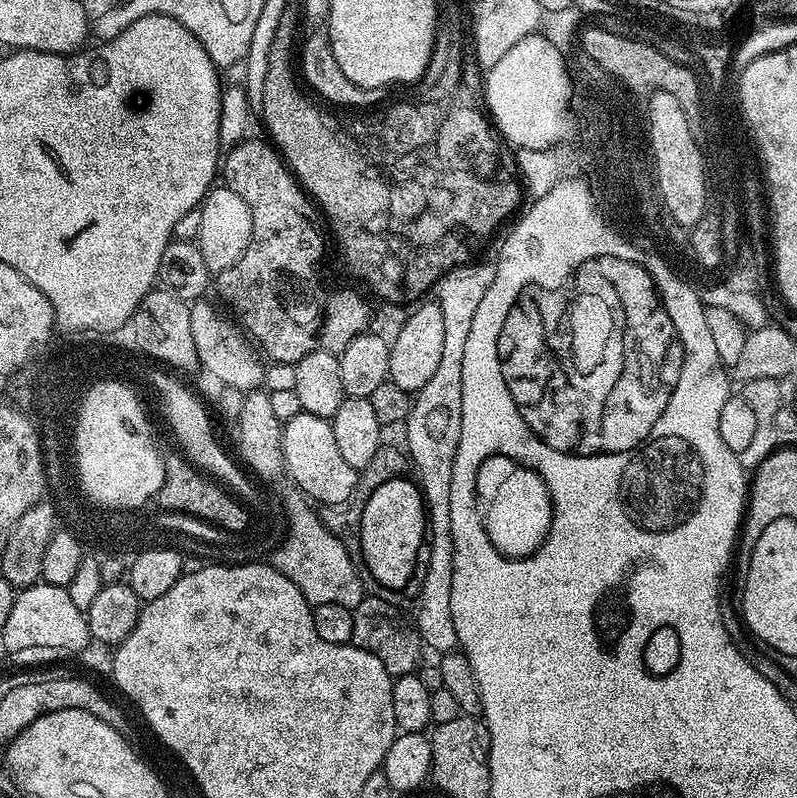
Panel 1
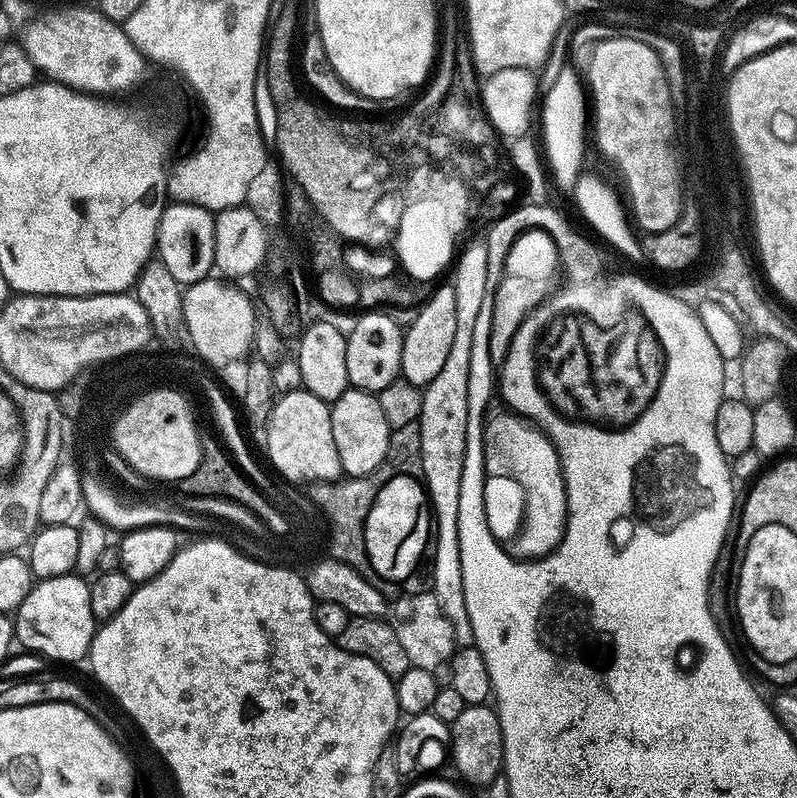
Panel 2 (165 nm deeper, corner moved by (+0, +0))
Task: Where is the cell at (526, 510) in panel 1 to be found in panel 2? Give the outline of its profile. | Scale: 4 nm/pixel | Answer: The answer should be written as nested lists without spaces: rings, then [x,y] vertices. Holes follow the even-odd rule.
[[[513,412],[492,415],[484,425],[484,468],[487,475],[501,474],[512,478],[523,487],[525,493],[524,517],[518,533],[509,541],[509,553],[515,559],[539,559],[560,544],[564,536],[565,522],[568,515],[568,499],[566,498],[564,475],[561,474],[560,459],[551,440],[538,428],[530,425],[523,417]]]

